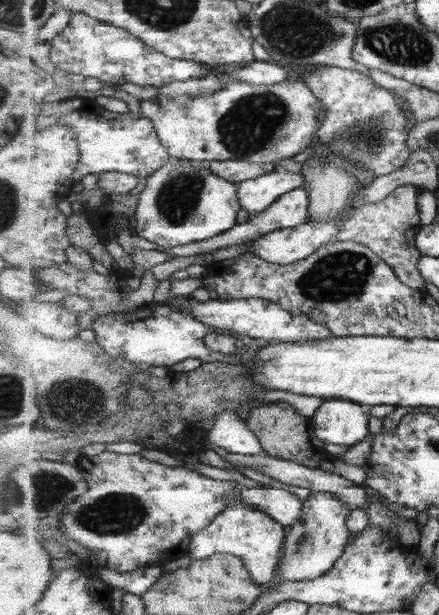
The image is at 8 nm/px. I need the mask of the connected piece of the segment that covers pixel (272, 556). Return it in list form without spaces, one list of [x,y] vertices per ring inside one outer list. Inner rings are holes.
[[[235,503],[222,511],[214,519],[214,523],[193,536],[188,553],[193,559],[205,559],[221,553],[240,557],[255,582],[261,584],[266,591],[278,577],[278,565],[280,565],[280,554],[284,547],[286,530],[287,527],[264,511],[259,511],[248,503]]]

